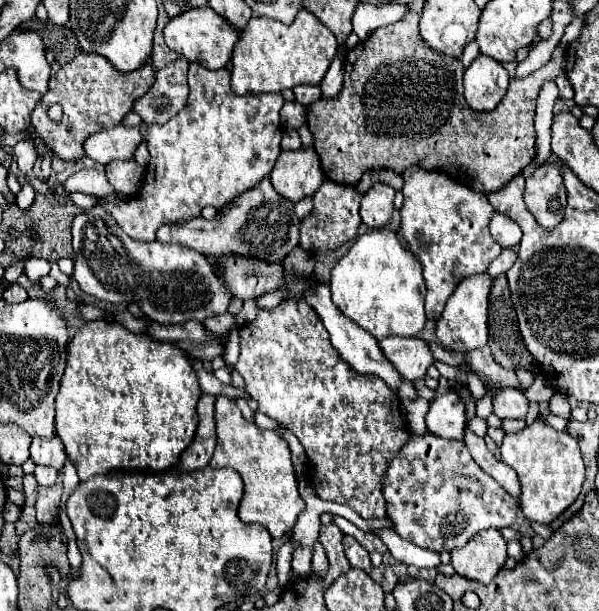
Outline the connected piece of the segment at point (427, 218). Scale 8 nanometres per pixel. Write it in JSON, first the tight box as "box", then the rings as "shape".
{"box":[399,169,501,321],"shape":[[[407,169],[403,173],[405,203],[401,207],[399,241],[423,265],[427,285],[425,315],[437,321],[457,283],[465,277],[485,273],[491,261],[501,253],[501,245],[489,233],[493,207],[487,195],[471,191],[467,185],[455,183],[443,173],[427,173],[423,169]]]}

